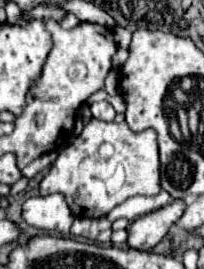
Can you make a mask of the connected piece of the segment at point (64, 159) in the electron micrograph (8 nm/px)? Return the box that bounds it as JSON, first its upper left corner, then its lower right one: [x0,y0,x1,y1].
[39,119,159,217]

